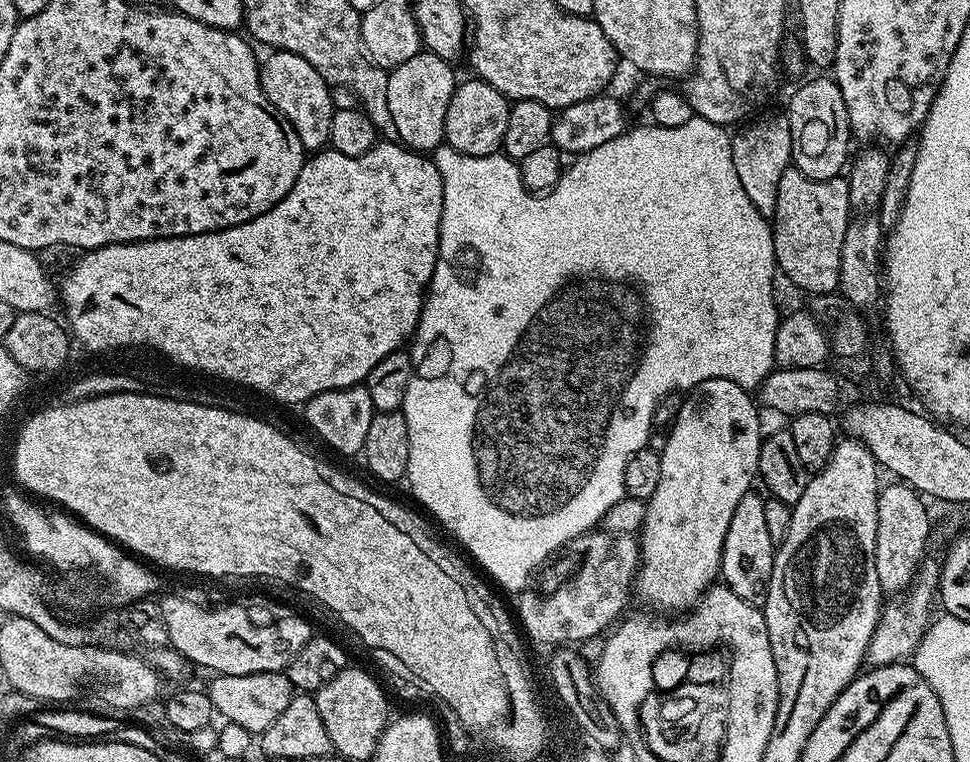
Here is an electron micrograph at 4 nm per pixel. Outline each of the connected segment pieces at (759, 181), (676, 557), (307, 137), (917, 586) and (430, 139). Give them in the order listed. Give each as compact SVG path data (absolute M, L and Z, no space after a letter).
M784 114L755 120L745 123L739 129L741 132L732 136L732 157L734 170L742 181L742 190L746 190L756 209L770 218L774 214L774 206L778 206L778 182L792 164L790 122Z
M714 378L696 385L684 397L684 405L676 415L667 429L668 441L664 444L664 453L660 456L660 477L656 480L656 485L652 488L652 497L646 500L646 518L644 525L638 533L640 541L640 568L636 572L636 583L634 592L637 597L641 596L652 608L665 608L668 614L683 614L693 608L700 601L700 597L717 583L720 576L720 563L722 562L722 546L726 542L726 530L730 530L730 518L734 518L734 506L742 502L742 498L747 492L753 491L752 479L757 479L760 471L760 442L762 431L760 432L760 416L756 413L758 404L750 397L749 389L738 386L738 382L730 382L726 378Z
M272 50L269 53L265 60L263 57L260 64L260 85L266 98L270 98L270 102L287 118L290 126L294 126L305 153L315 154L327 149L330 144L330 118L334 118L336 113L336 108L332 105L333 89L324 81L322 74L318 74L318 70L314 70L314 66L310 66L310 62L306 62L306 58L283 50Z
M926 558L920 563L920 571L916 573L915 580L908 585L907 589L892 600L883 605L880 610L880 621L874 630L874 638L870 638L868 647L867 663L874 668L881 668L883 664L899 664L907 661L920 645L920 639L924 636L930 621L933 619L932 600L937 599L940 586L939 559Z
M422 50L388 72L386 106L390 106L390 118L394 118L395 139L404 147L421 154L432 154L445 143L446 110L458 83L452 68L455 67L438 54Z

